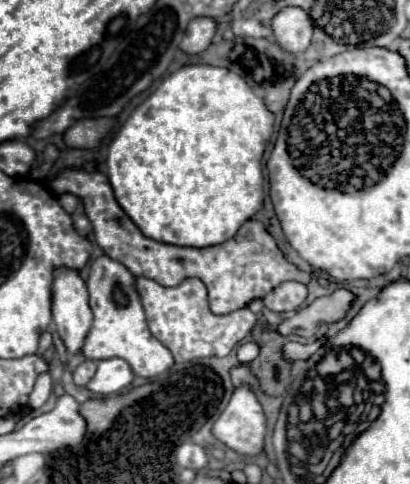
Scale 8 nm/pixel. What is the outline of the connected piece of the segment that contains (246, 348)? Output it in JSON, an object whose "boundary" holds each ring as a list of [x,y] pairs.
{"boundary":[[[252,341],[250,343],[244,343],[244,345],[238,347],[238,359],[242,363],[248,363],[248,361],[252,361],[258,355],[258,351],[260,351],[260,347],[256,343],[252,343]]]}

